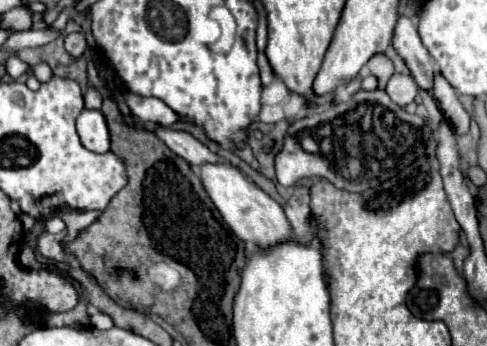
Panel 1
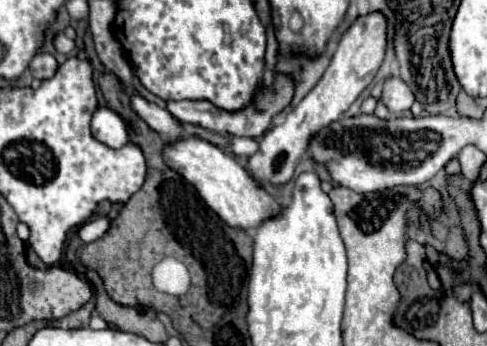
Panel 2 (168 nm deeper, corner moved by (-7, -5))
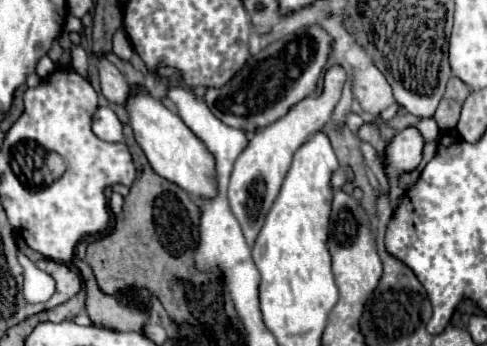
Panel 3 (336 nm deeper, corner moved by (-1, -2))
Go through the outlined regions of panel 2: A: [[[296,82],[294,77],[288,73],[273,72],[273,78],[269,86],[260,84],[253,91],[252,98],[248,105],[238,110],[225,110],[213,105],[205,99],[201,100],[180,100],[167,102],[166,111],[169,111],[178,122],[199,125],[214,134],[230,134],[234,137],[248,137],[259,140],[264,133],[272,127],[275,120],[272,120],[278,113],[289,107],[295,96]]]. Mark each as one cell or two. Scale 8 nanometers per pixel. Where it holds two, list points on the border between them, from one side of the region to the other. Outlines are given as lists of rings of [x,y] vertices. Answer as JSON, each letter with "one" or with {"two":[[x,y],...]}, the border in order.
{"A":"one"}

